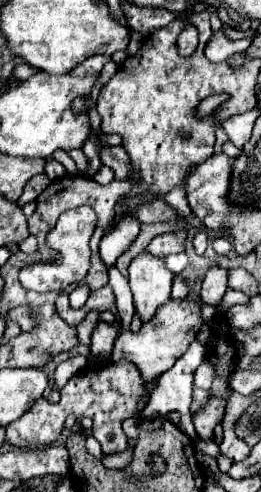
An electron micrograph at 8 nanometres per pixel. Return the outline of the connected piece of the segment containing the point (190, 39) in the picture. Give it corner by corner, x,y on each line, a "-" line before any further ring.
186,24
180,38
178,38
178,52
182,56
190,56
196,50
196,46
198,46
198,32
194,26

